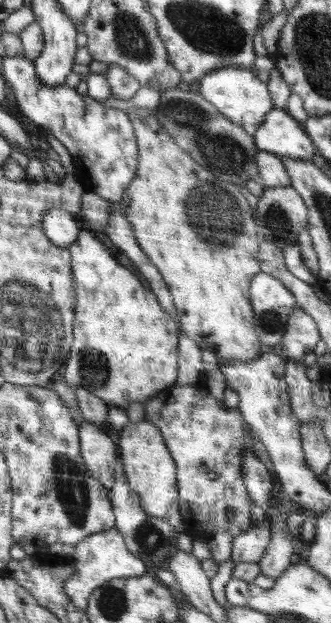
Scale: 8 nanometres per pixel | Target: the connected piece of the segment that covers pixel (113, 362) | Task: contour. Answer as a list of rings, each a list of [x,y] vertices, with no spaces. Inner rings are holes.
[[[84,224],[76,240],[67,248],[71,254],[73,288],[76,294],[74,308],[73,342],[65,362],[64,381],[68,387],[84,387],[104,402],[112,402],[126,411],[133,402],[145,403],[158,395],[167,385],[174,385],[178,378],[179,324],[158,306],[156,296],[144,288],[142,282],[128,268],[121,266],[108,248]]]

